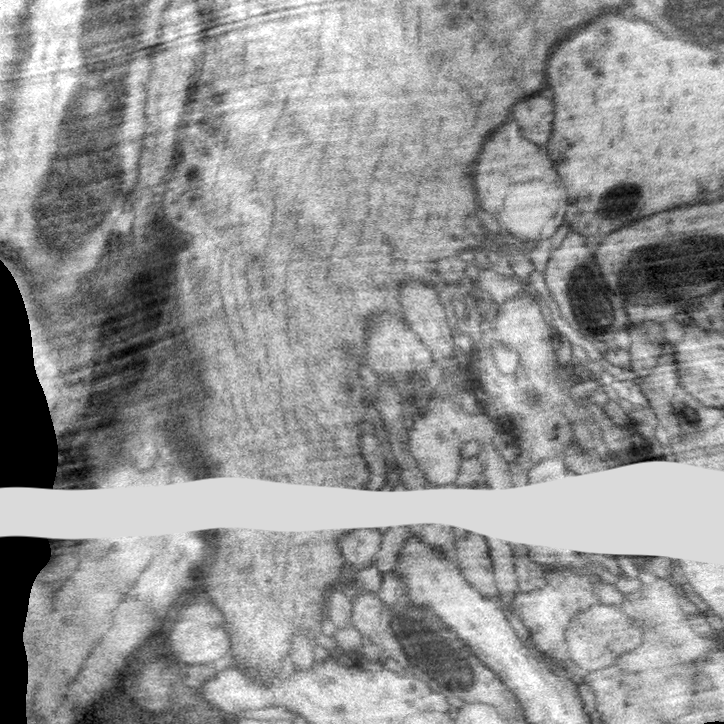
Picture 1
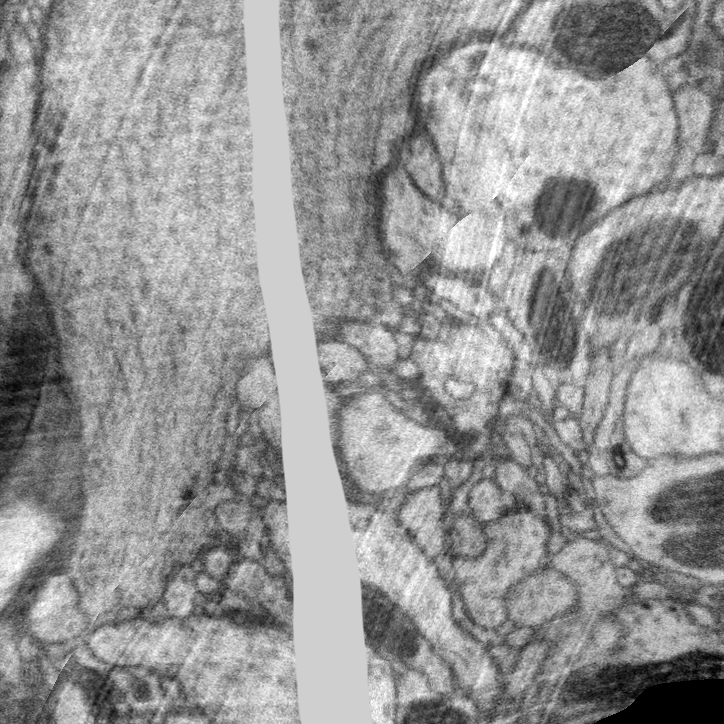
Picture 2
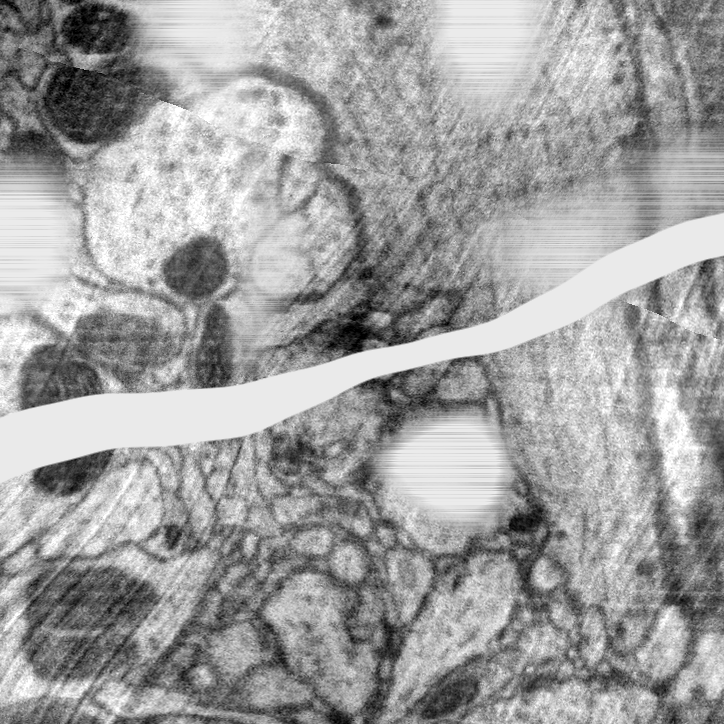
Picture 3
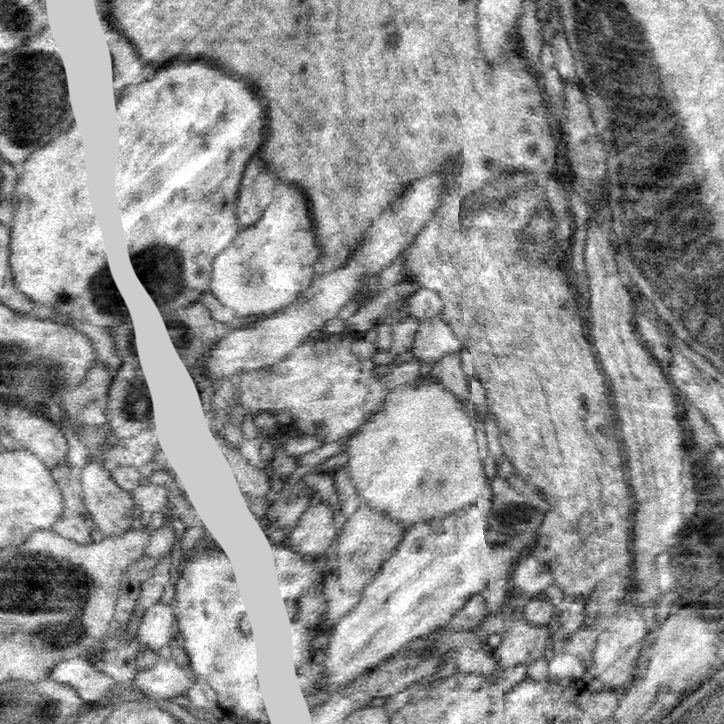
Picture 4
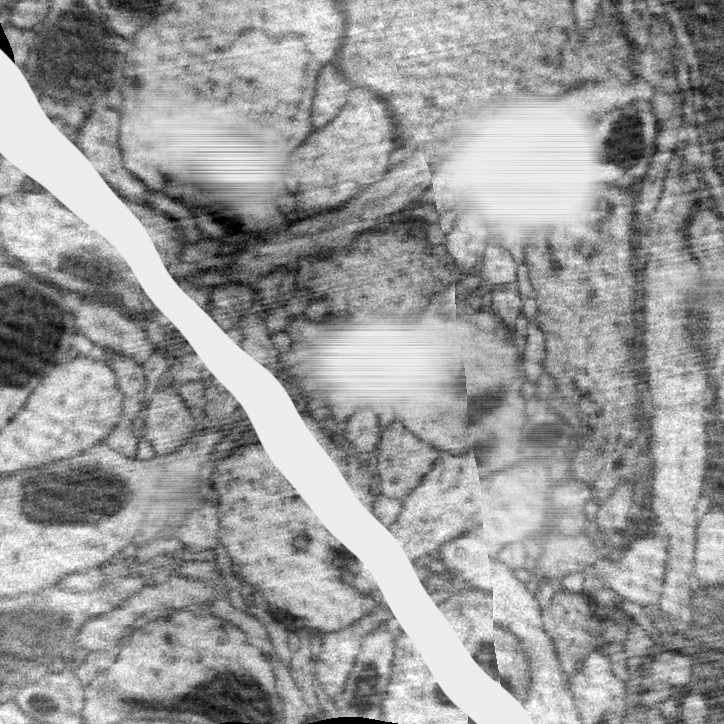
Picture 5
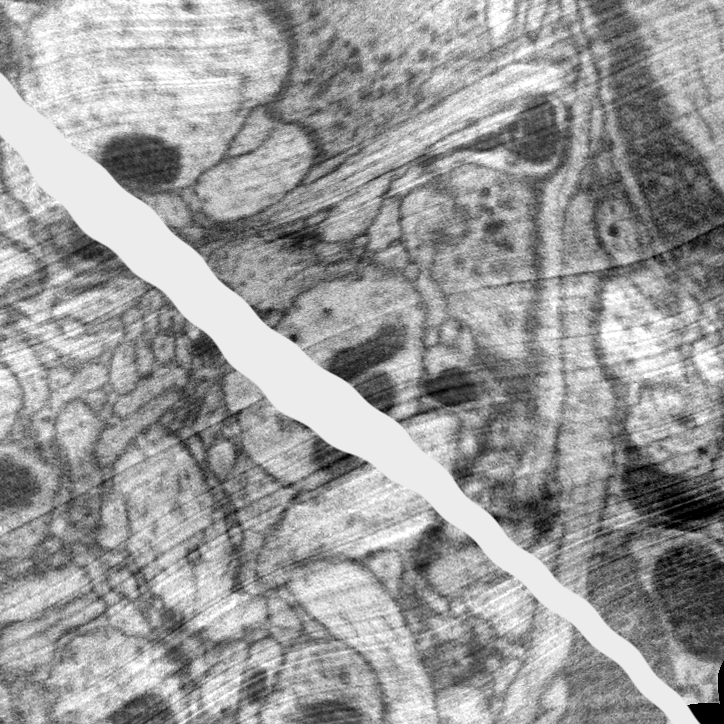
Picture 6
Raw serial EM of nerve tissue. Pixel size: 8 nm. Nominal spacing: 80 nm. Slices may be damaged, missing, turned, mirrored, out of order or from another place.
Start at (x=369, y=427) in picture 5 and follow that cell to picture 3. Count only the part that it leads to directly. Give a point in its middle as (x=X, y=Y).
(x=348, y=562)

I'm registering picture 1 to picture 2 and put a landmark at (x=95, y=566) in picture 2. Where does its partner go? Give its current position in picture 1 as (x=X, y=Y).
(x=231, y=584)

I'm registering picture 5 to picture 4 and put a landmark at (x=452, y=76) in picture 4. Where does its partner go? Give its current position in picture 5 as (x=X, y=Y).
(x=549, y=48)

